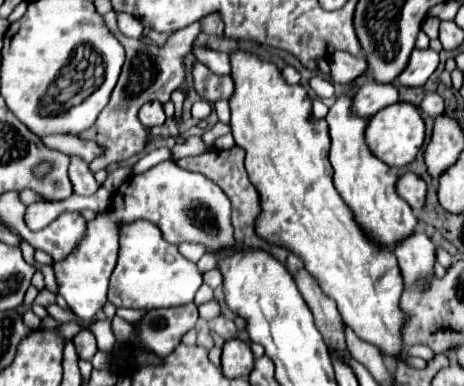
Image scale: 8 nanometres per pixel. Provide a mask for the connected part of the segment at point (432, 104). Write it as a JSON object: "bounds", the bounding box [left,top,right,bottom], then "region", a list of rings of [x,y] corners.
{"bounds":[420,93,444,119],"region":[[[428,93],[424,97],[424,101],[420,103],[420,109],[430,115],[432,119],[436,119],[438,115],[444,115],[444,99],[438,93]]]}

